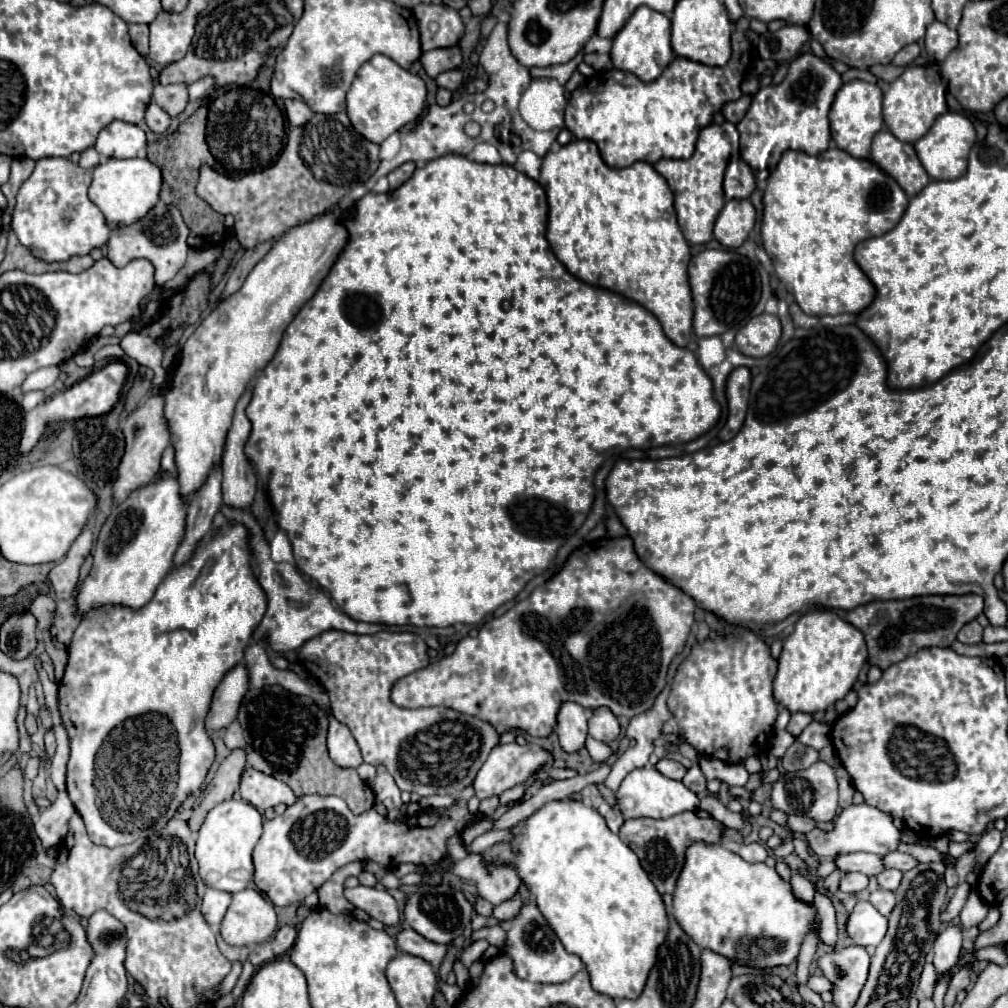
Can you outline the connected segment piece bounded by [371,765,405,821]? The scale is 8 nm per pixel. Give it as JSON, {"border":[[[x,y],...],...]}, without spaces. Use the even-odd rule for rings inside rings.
{"border":[[[379,765],[379,769],[377,769],[377,777],[375,777],[375,781],[371,783],[371,789],[373,789],[375,797],[377,797],[381,803],[385,803],[385,807],[387,807],[387,811],[389,811],[387,817],[389,817],[391,821],[405,819],[405,815],[399,813],[401,791],[399,791],[397,783],[393,781],[391,773],[389,773],[383,765]]]}

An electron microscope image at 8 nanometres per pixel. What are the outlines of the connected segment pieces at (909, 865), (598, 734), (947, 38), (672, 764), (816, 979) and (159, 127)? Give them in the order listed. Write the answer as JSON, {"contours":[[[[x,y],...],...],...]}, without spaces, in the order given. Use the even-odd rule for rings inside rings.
{"contours":[[[[891,851],[891,853],[883,855],[881,861],[883,861],[885,869],[895,867],[895,869],[901,869],[901,871],[909,871],[909,869],[913,869],[913,865],[917,865],[915,857],[911,857],[909,853],[901,853],[901,851]]],[[[599,707],[591,711],[591,719],[589,719],[589,735],[597,741],[609,743],[613,739],[619,737],[619,721],[617,717],[607,709],[607,707]]],[[[933,21],[926,29],[925,51],[933,61],[945,60],[945,57],[957,47],[957,31],[949,29],[941,21]]],[[[661,759],[661,761],[657,763],[657,771],[659,771],[659,773],[663,773],[665,777],[669,777],[669,779],[677,779],[677,781],[681,781],[687,769],[685,769],[681,763],[677,763],[677,761]]],[[[811,973],[807,985],[809,985],[813,991],[817,991],[817,993],[823,993],[823,991],[831,991],[831,989],[833,989],[833,985],[829,985],[829,981],[825,981],[825,977],[821,977],[819,973]]],[[[151,103],[147,109],[147,115],[145,115],[145,123],[149,125],[149,129],[153,133],[165,133],[171,125],[171,117],[163,109],[157,109],[157,105]]]]}

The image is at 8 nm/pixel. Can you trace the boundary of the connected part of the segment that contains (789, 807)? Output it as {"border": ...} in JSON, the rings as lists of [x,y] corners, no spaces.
{"border":[[[815,761],[805,771],[795,771],[795,773],[781,775],[773,783],[771,803],[773,803],[773,809],[779,809],[783,813],[805,815],[805,817],[815,819],[815,821],[833,821],[835,811],[837,811],[837,777],[835,777],[835,769],[831,765],[827,765],[825,761]]]}

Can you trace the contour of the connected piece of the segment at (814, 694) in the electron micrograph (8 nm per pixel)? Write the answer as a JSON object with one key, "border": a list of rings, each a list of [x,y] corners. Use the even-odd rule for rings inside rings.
{"border":[[[809,611],[801,615],[793,633],[783,643],[783,651],[779,655],[779,671],[773,681],[775,699],[791,713],[797,713],[797,709],[805,713],[825,711],[851,691],[865,661],[867,645],[863,633],[857,627],[833,611]]]}

